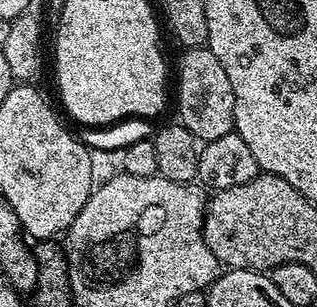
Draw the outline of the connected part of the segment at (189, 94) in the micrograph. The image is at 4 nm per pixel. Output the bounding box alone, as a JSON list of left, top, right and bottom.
[177,48,235,143]

